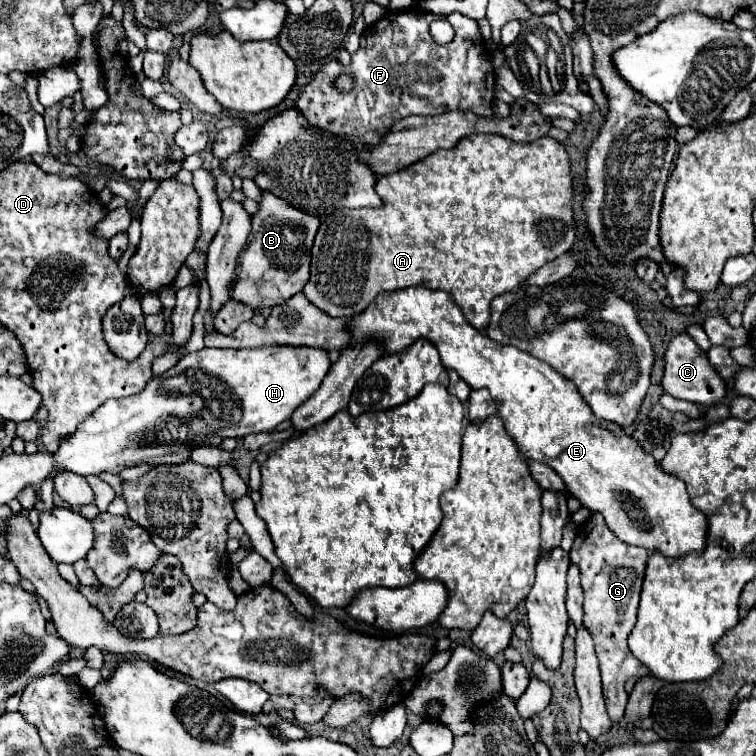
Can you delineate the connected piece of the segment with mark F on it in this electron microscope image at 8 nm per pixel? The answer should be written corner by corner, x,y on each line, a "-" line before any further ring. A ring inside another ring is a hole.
419,7
407,9
407,11
389,11
379,19
377,23
369,25
365,33
361,35
361,47
351,57
351,63
343,67
337,61
325,61
321,69
315,73
313,81
301,89
297,99
297,109
303,113
303,117
315,127
331,131
335,135
347,135
357,137
359,141
373,145
379,141
383,131
395,121
403,119
407,115
439,115
443,111
459,109
459,111
475,111
479,117
491,117
491,103
495,97
495,73
491,67
491,61
485,51
485,43
481,39
477,21
461,15
451,13
445,17
453,29
455,39
447,45
439,45
433,41
429,33
431,21
435,21
433,13
425,13
-
339,75
351,75
353,77
353,89
351,91
339,91
335,87
335,79

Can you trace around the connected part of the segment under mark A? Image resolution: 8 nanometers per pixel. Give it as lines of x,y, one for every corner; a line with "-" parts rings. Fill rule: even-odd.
467,135
463,137
453,149
439,149
425,159
395,171
391,175
383,175
375,183
375,191
383,201
383,207
379,209
339,209
331,215
325,215
321,221
321,227
317,231
313,251
311,251
311,279
303,289
303,295
319,307
323,313
331,317
357,317
361,315
381,293
389,291
401,291
409,287
427,287
433,291
445,291
453,297
453,301
461,307
465,319
475,327
483,329
489,323
489,305
493,297
517,289
517,285
527,279
533,271
543,267
545,263
551,263
559,255
567,253
575,239
575,221
571,213
571,163
561,143
557,143
551,137
537,139
533,143
515,143
501,135

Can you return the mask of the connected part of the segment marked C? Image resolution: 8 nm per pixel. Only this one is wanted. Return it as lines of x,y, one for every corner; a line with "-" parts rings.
681,333
671,339
665,351
665,365
663,365
663,377
661,377
661,389
663,393
675,395
675,399
699,403
699,405
715,405
725,395
725,383
711,367
707,353
697,347
697,343
687,335

